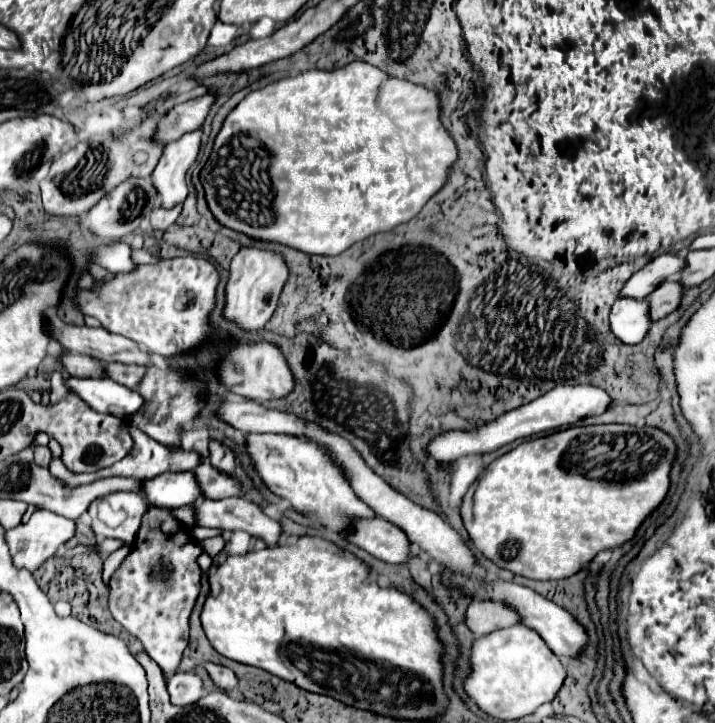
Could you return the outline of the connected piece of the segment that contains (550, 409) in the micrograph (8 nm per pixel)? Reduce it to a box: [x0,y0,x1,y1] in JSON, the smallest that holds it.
[427,385,611,463]

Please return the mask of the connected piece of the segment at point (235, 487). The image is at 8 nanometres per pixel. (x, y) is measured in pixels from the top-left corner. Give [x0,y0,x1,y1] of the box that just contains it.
[195,461,241,499]

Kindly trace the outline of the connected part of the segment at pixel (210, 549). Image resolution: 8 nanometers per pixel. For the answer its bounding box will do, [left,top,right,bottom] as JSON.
[199,537,225,557]

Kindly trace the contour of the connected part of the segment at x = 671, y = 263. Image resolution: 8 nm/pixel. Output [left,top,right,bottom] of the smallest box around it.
[619,253,685,299]

